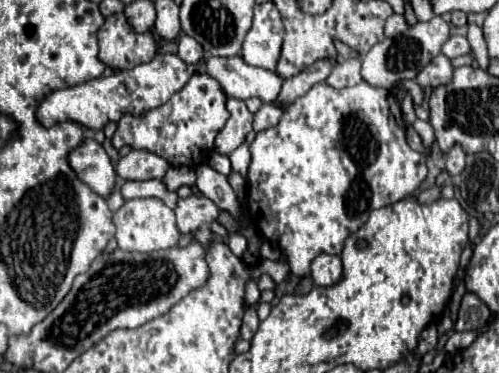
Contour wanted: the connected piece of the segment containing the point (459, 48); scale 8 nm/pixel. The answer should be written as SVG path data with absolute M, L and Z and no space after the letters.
M452 35L452 37L442 45L442 53L444 53L448 59L460 57L460 55L468 55L468 53L470 53L470 43L468 43L468 39L462 37L462 35Z

